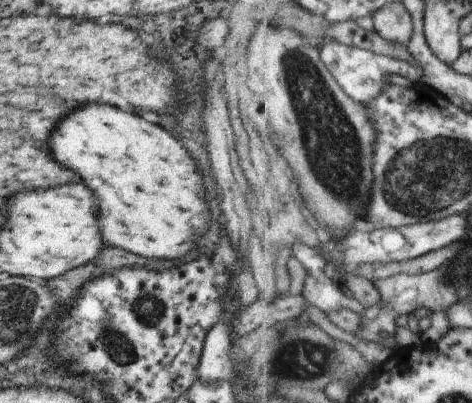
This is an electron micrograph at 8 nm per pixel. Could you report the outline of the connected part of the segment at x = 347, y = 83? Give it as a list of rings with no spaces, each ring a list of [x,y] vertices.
[[[327,40],[322,48],[322,58],[325,64],[336,75],[337,82],[345,88],[347,94],[351,94],[358,103],[370,104],[377,100],[385,86],[389,85],[393,74],[399,74],[405,78],[412,79],[414,82],[422,82],[422,68],[413,66],[405,59],[393,58],[383,54],[375,54],[370,50],[341,44],[341,42]]]

